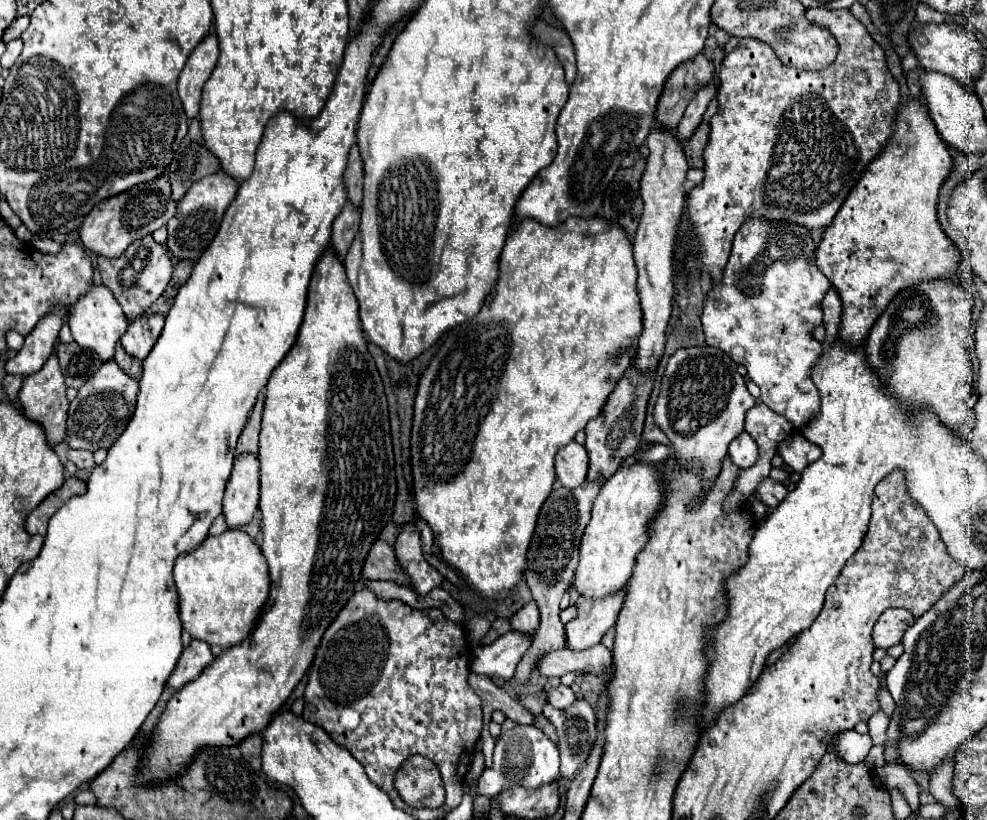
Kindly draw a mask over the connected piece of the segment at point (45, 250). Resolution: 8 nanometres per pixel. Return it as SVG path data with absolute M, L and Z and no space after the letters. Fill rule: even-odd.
M34 236L32 244L43 254L57 254L62 248L61 244L45 236Z

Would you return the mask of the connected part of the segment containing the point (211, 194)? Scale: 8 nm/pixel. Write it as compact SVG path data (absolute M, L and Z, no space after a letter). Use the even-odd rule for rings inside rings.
M216 172L216 174L206 176L206 178L198 180L196 184L192 184L192 188L186 192L186 196L178 202L176 216L170 218L170 222L168 222L168 240L166 240L168 252L178 260L196 262L204 254L204 250L208 248L212 238L216 236L222 216L224 216L228 204L234 200L236 192L238 192L238 182L232 180L230 176L226 176L224 172Z

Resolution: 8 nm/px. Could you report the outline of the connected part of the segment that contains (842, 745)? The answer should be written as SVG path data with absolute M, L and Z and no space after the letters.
M842 730L832 734L830 742L828 742L828 750L834 750L834 754L848 762L848 764L856 764L862 762L866 758L866 754L872 748L872 740L868 734L858 734L856 730Z

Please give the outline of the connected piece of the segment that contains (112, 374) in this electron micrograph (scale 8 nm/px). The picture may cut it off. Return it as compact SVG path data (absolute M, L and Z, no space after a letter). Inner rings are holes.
M104 362L78 390L78 396L70 402L68 412L68 444L70 448L82 448L96 452L100 448L108 450L114 440L124 432L128 420L134 414L136 408L136 394L138 394L138 382L128 378L116 362Z

